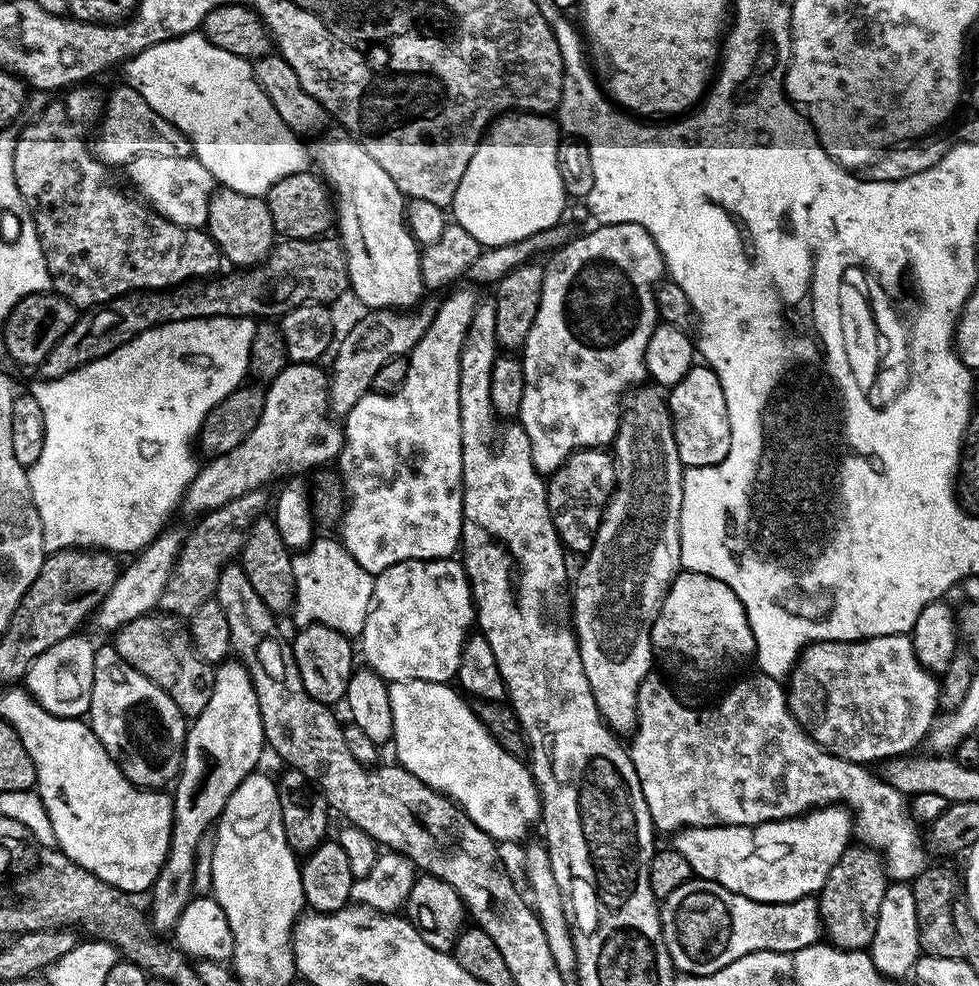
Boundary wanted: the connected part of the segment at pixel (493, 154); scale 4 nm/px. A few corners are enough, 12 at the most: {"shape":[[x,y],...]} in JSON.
{"shape":[[557,121],[488,125],[451,219],[485,249],[561,223]]}

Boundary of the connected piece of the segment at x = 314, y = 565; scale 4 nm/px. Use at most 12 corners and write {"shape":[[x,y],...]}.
{"shape":[[339,539],[293,559],[297,625],[359,637],[374,576]]}

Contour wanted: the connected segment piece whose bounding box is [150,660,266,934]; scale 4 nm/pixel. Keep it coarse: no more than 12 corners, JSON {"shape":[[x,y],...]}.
{"shape":[[238,660],[185,731],[150,923],[193,898],[202,834],[259,767],[265,732]]}

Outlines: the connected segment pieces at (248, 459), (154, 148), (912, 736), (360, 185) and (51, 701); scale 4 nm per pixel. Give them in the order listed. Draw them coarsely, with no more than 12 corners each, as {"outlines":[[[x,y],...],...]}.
{"outlines":[[[319,363],[270,381],[246,442],[184,492],[193,518],[344,444]],[[127,86],[106,96],[94,140],[105,165],[192,144]],[[911,635],[817,640],[786,691],[814,743],[872,766],[925,743],[940,680]],[[347,134],[319,137],[351,295],[415,309],[420,248],[394,178]],[[62,638],[34,658],[27,691],[50,714],[87,717],[97,645]]]}

